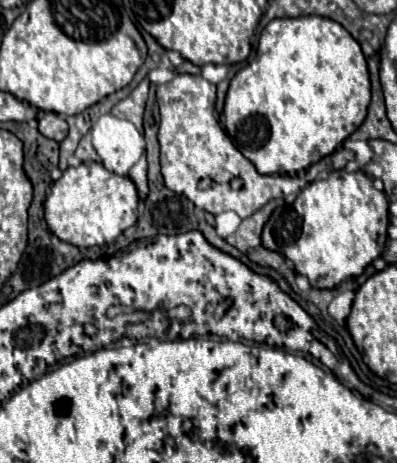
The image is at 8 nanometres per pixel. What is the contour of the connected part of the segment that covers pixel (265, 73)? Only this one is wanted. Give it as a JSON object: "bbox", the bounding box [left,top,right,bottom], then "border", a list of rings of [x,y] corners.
{"bbox":[224,16,370,174],"border":[[[324,16],[276,18],[260,34],[254,62],[232,80],[224,106],[224,128],[234,146],[260,174],[294,174],[336,150],[362,122],[370,104],[370,76],[360,44],[346,28]]]}

